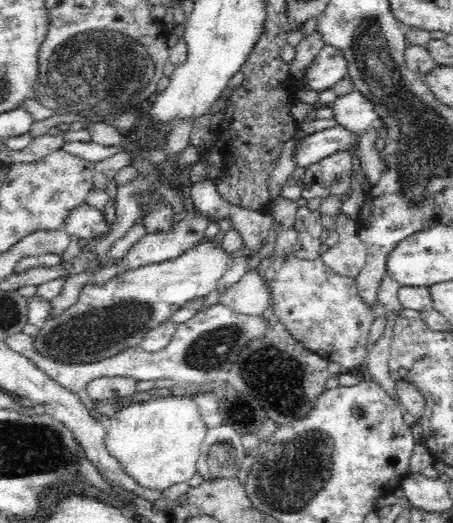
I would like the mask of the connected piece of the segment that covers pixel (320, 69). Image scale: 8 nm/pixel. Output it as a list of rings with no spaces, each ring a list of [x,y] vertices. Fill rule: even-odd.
[[[324,45],[314,62],[309,65],[305,76],[305,88],[322,91],[331,89],[342,77],[346,76],[347,60],[341,50],[334,46]]]

